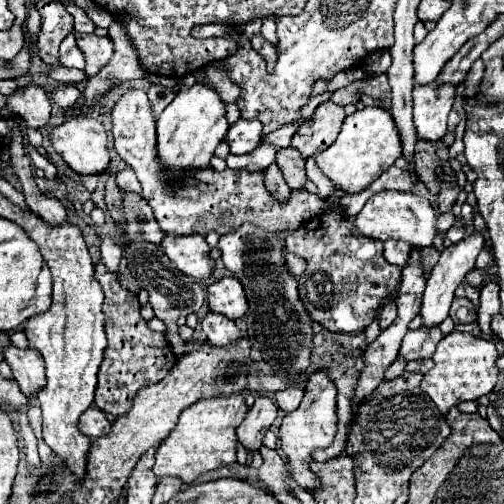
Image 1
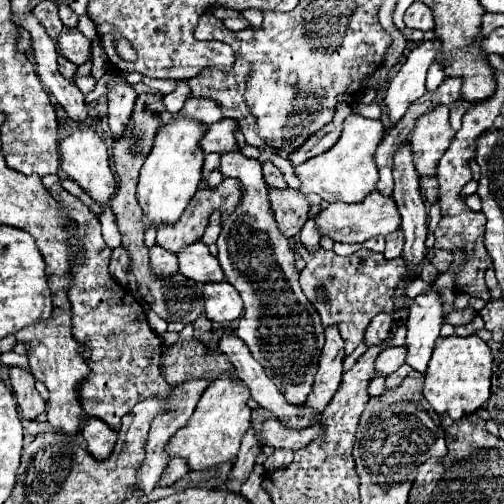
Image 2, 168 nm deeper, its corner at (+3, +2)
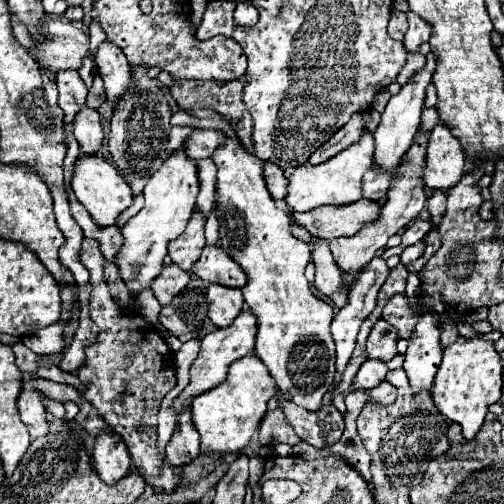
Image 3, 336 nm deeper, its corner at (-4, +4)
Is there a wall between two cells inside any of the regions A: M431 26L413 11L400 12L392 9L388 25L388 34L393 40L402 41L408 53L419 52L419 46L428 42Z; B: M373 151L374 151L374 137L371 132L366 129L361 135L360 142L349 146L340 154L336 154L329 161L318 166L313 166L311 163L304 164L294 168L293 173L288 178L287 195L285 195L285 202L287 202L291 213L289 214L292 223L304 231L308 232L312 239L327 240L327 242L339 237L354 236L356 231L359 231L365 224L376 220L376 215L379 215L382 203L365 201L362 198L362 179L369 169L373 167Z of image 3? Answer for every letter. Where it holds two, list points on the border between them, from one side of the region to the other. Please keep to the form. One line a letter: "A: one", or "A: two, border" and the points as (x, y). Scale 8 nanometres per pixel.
A: two, border (406, 13), (407, 29), (402, 40)
B: two, border (361, 198), (346, 205), (326, 204), (307, 211), (292, 211)

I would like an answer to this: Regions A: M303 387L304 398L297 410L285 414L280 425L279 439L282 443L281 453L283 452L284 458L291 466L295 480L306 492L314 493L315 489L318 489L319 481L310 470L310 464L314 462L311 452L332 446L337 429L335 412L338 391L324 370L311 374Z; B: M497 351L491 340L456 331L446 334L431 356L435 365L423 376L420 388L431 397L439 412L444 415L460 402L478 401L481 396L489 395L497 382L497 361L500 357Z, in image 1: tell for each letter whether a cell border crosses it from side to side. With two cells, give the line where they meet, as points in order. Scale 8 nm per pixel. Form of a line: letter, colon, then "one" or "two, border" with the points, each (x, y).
A: one
B: one

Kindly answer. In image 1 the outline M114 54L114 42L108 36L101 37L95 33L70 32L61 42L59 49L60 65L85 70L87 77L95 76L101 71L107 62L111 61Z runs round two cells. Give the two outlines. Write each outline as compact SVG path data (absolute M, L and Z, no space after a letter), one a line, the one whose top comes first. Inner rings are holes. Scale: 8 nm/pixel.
M75 31L70 32L61 42L59 49L60 65L84 70L86 65L85 56L77 47L74 33Z
M74 33L75 41L85 56L85 72L87 77L95 76L114 54L114 42L108 36L101 37L95 33Z

